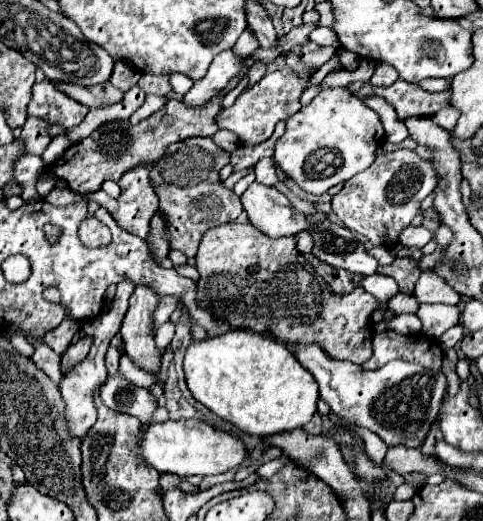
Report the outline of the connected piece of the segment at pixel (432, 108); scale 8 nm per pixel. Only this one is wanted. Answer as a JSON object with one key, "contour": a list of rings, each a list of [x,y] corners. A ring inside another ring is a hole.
{"contour":[[[397,80],[387,88],[373,88],[373,90],[377,96],[385,98],[395,108],[401,120],[407,116],[433,116],[435,112],[449,106],[451,96],[451,90],[431,94],[405,80]]]}

